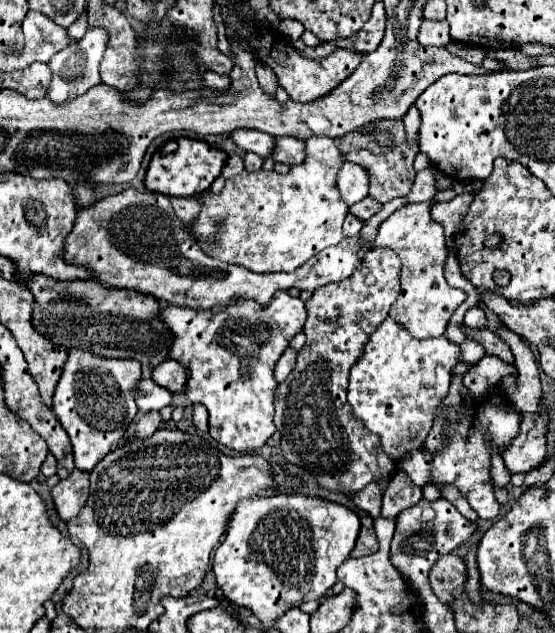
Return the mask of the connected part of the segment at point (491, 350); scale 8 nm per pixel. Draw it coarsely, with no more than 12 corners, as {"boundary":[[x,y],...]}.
{"boundary":[[469,328],[463,334],[477,340],[487,356],[513,366],[509,346],[489,328]]}

